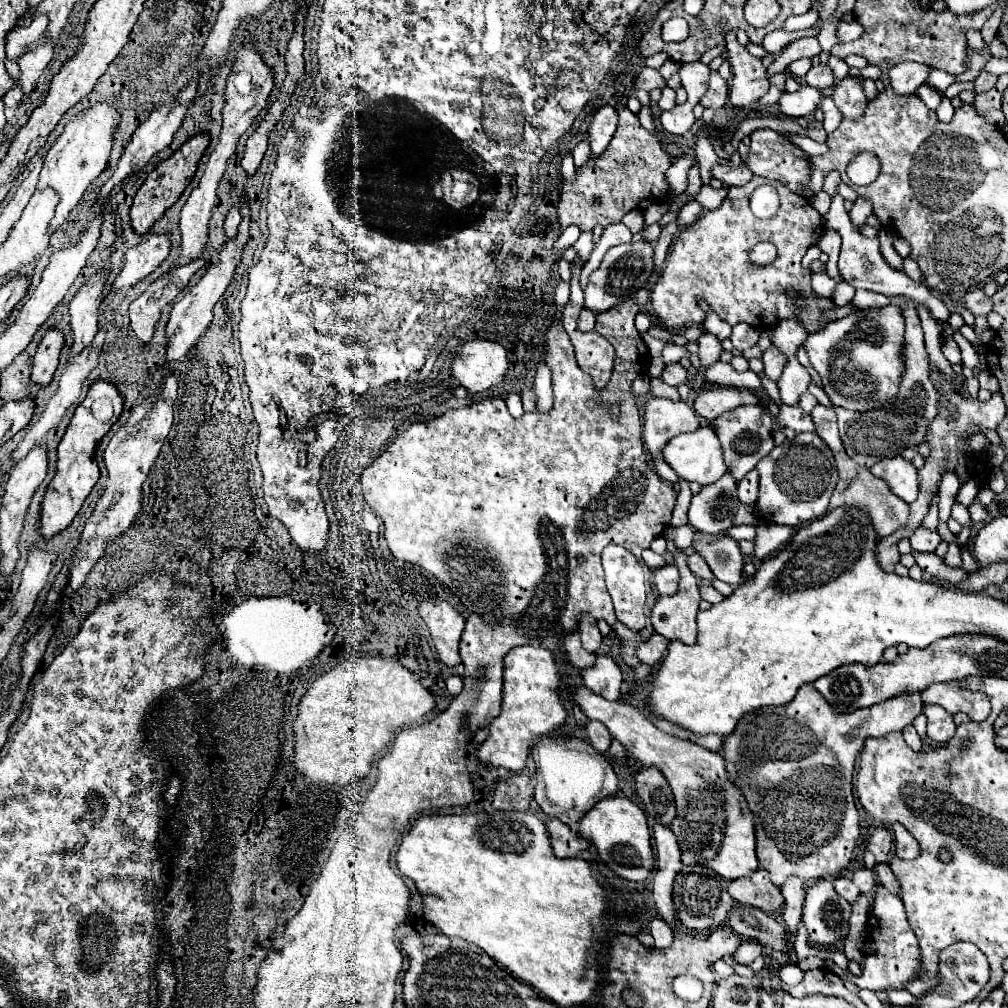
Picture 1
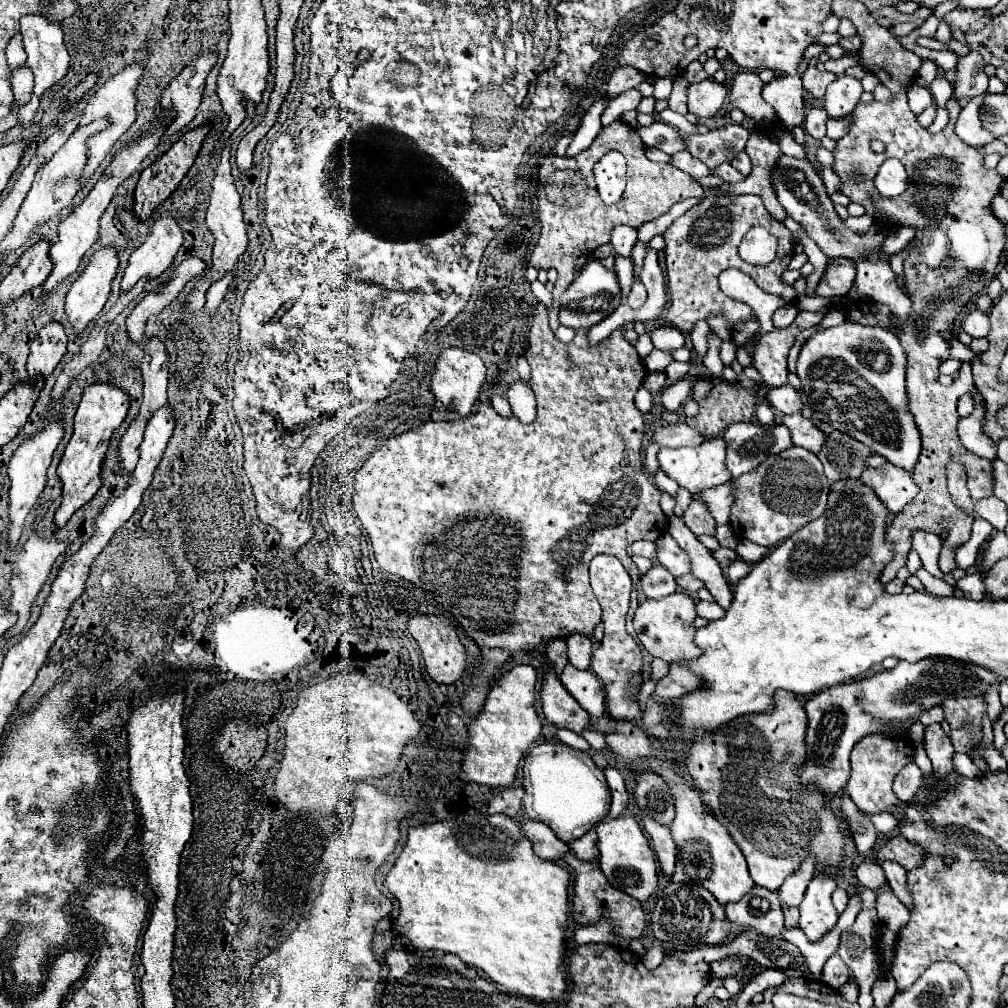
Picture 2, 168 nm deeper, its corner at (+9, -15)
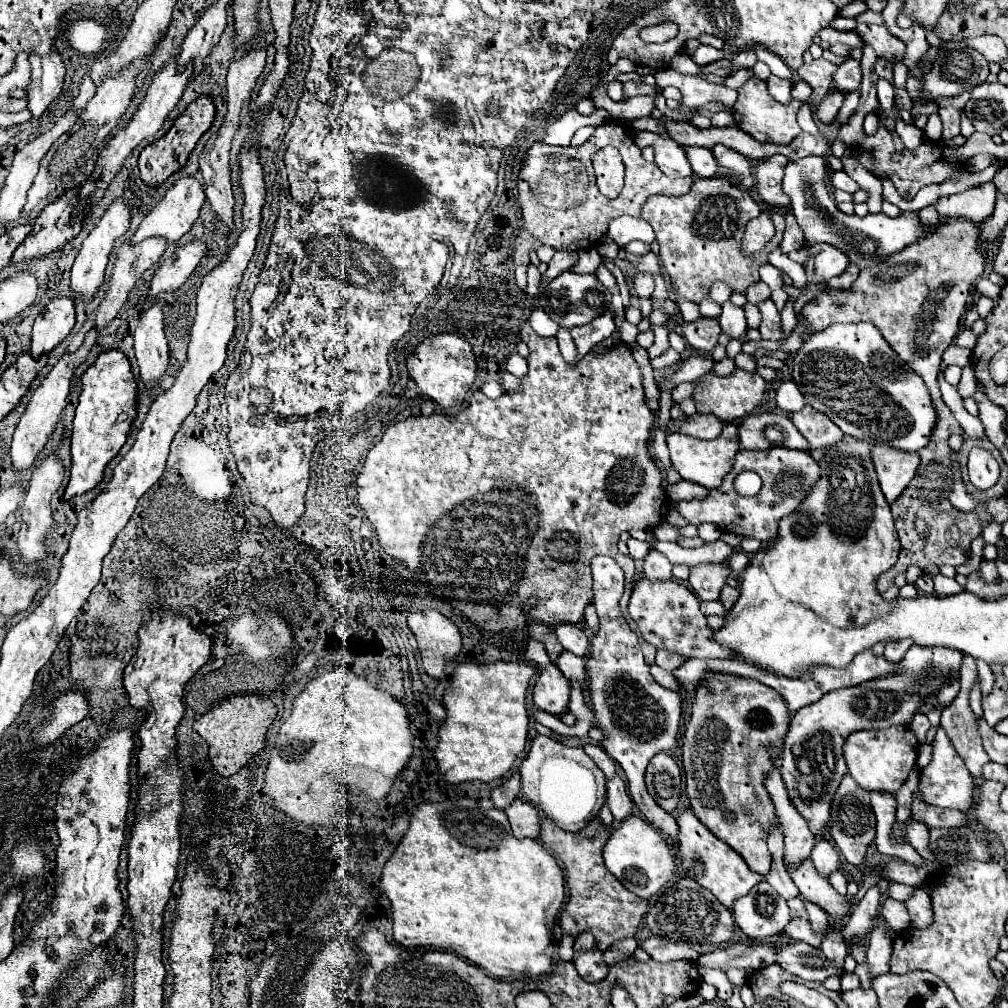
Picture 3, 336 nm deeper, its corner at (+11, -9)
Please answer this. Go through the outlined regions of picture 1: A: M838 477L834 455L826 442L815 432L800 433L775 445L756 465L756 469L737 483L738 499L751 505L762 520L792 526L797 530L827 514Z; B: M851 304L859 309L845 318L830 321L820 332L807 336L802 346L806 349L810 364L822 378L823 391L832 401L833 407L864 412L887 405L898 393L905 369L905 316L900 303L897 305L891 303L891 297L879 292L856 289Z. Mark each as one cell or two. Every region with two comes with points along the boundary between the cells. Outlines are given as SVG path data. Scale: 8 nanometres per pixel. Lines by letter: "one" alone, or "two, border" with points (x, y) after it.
A: two, border (755, 469), (759, 475), (759, 482), (758, 495), (753, 507)
B: two, border (890, 303), (881, 307), (858, 309)

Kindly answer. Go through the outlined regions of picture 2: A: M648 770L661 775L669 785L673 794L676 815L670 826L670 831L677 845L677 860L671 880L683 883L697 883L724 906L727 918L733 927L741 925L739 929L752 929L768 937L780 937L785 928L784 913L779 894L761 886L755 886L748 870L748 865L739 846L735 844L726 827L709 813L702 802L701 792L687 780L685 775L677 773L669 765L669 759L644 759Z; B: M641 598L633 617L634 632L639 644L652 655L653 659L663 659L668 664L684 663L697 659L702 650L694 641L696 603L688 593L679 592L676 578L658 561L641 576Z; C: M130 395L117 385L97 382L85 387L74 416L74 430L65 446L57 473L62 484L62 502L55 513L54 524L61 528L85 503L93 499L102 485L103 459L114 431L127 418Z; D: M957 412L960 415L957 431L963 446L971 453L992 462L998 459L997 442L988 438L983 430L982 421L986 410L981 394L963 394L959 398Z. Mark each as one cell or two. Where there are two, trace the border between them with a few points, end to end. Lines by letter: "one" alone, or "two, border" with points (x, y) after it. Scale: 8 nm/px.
A: two, border (755, 886), (737, 901), (728, 902), (724, 906)
B: two, border (679, 592), (666, 594), (660, 598), (643, 597)
C: one
D: two, border (973, 395), (973, 409), (971, 413), (960, 418)

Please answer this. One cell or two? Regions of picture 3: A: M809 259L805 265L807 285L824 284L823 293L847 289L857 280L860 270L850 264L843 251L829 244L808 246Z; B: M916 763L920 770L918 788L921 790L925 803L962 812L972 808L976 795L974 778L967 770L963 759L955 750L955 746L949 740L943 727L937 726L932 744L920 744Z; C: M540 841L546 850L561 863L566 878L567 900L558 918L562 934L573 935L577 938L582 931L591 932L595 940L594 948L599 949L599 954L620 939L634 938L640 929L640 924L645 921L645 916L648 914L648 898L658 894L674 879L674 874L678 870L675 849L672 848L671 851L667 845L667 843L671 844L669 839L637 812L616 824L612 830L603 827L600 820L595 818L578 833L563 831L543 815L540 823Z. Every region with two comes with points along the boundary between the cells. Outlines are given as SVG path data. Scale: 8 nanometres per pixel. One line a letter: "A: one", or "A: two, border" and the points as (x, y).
A: two, border (850, 264), (841, 274), (832, 277), (824, 284)
B: two, border (931, 744), (929, 761), (926, 767), (920, 770)
C: two, border (611, 830), (601, 851), (604, 866), (627, 889), (634, 892), (640, 898), (647, 900)

